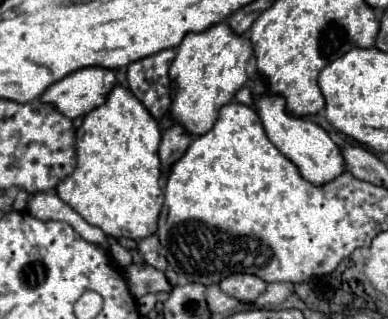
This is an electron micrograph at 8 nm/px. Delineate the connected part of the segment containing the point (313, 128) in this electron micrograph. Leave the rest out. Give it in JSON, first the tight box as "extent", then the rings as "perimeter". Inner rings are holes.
{"extent":[254,94,346,186],"perimeter":[[[264,94],[264,96],[256,96],[254,104],[256,104],[256,110],[260,114],[260,120],[264,124],[264,130],[268,134],[270,142],[288,160],[292,160],[296,164],[296,168],[300,170],[304,180],[312,182],[314,186],[322,186],[324,182],[332,182],[334,178],[338,178],[346,170],[342,152],[332,142],[328,132],[322,126],[318,126],[318,124],[310,122],[310,120],[304,120],[304,118],[298,118],[298,116],[290,116],[284,110],[284,98],[272,96],[272,94]]]}

